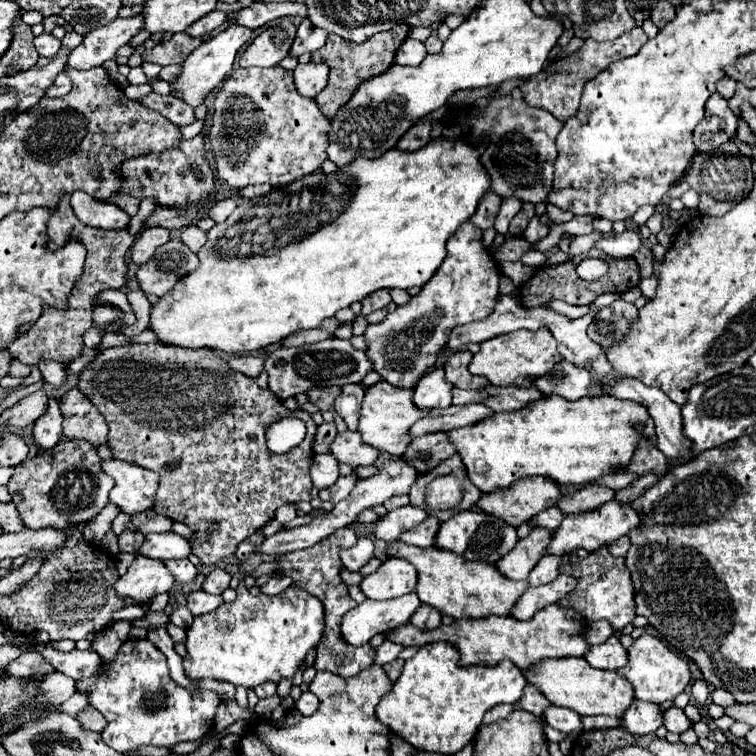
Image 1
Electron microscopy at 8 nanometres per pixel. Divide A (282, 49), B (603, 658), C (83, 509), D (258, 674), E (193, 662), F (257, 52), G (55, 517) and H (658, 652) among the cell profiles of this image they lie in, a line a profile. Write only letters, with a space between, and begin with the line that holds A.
A F
B
C G
D E
H

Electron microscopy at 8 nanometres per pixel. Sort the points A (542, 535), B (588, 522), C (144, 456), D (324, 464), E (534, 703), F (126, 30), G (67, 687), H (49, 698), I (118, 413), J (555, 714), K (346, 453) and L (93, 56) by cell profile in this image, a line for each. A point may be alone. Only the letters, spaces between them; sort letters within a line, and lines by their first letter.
A
B
C I
D
E
F L
G H
J
K

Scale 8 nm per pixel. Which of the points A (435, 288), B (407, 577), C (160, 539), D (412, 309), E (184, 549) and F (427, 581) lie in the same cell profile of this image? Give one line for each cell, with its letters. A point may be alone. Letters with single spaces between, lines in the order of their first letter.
A D
B
C E
F

